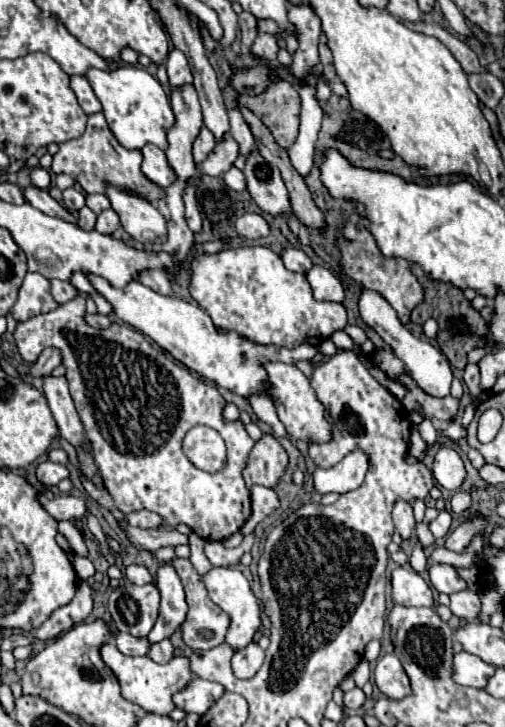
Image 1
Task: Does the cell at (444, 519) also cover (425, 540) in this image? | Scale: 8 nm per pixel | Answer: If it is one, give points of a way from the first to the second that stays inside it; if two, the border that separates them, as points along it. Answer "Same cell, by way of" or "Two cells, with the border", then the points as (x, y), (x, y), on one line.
Two cells, with the border (430, 523), (429, 529), (432, 532), (432, 535), (434, 535), (434, 537), (436, 538), (437, 542)

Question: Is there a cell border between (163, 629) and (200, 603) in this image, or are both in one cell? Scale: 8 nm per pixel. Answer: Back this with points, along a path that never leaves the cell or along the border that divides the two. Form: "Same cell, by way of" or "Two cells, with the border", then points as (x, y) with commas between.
Two cells, with the border (170, 561), (180, 576), (185, 591), (186, 603), (188, 604), (186, 618), (178, 631)

